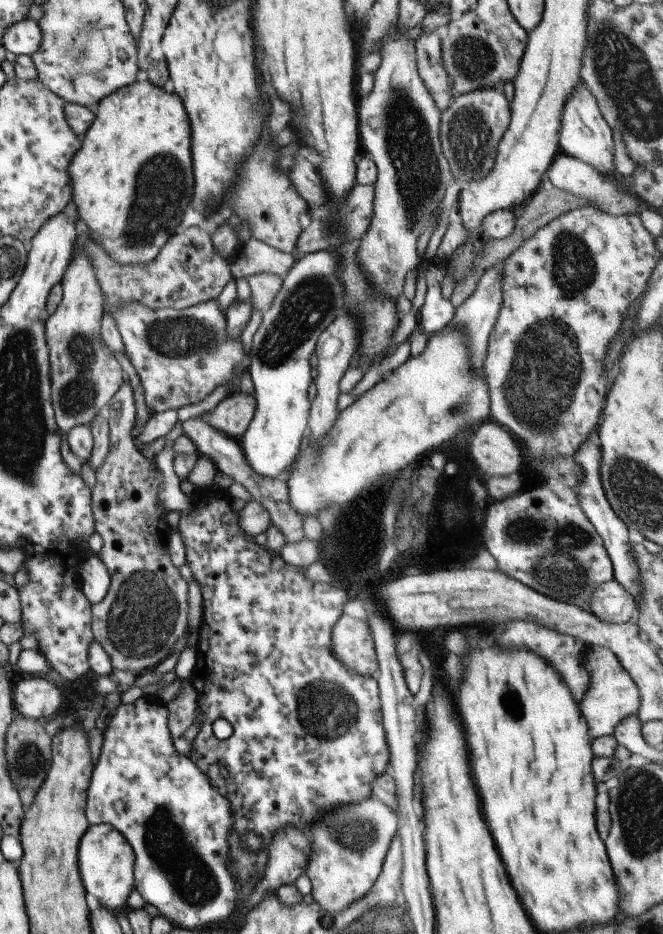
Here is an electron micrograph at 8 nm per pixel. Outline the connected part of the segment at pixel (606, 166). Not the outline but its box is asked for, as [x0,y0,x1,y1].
[559,82,617,175]

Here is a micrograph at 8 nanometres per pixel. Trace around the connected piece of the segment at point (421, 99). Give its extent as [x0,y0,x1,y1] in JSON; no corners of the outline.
[358,18,452,300]

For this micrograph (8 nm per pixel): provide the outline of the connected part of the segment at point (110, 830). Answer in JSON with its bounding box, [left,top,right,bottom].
[78,823,135,913]

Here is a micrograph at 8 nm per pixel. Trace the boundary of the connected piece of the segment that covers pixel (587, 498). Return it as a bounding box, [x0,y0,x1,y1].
[572,416,641,600]

